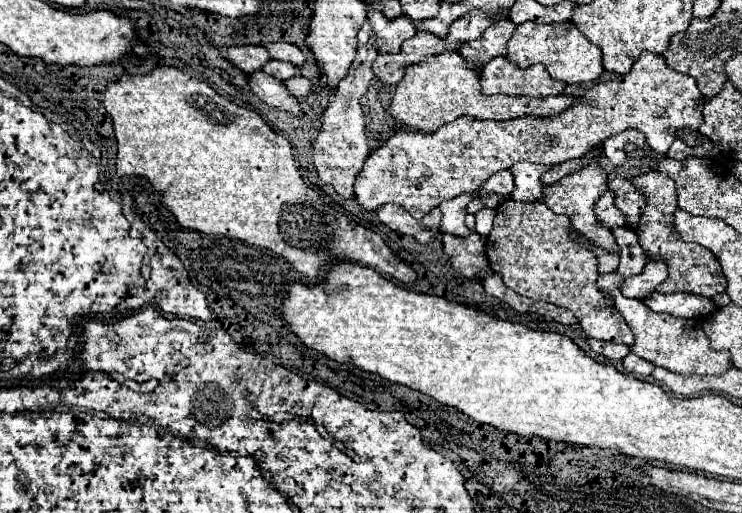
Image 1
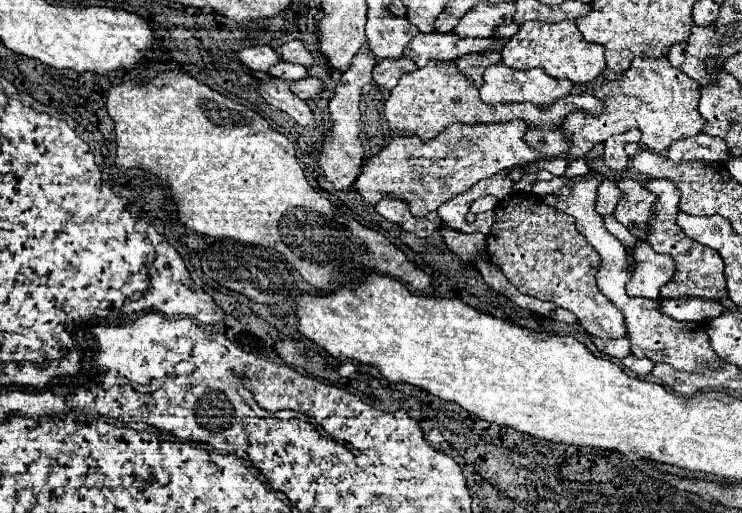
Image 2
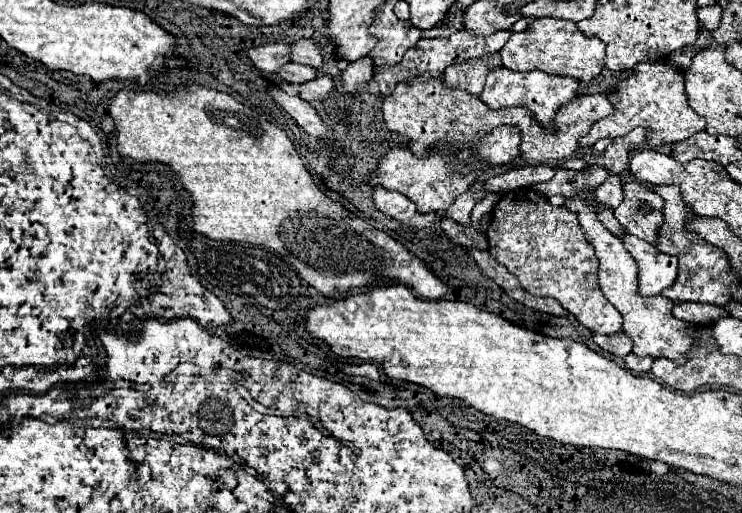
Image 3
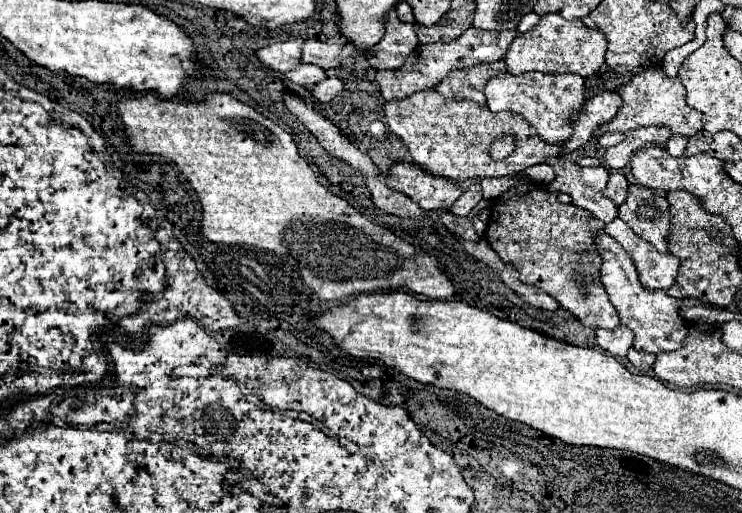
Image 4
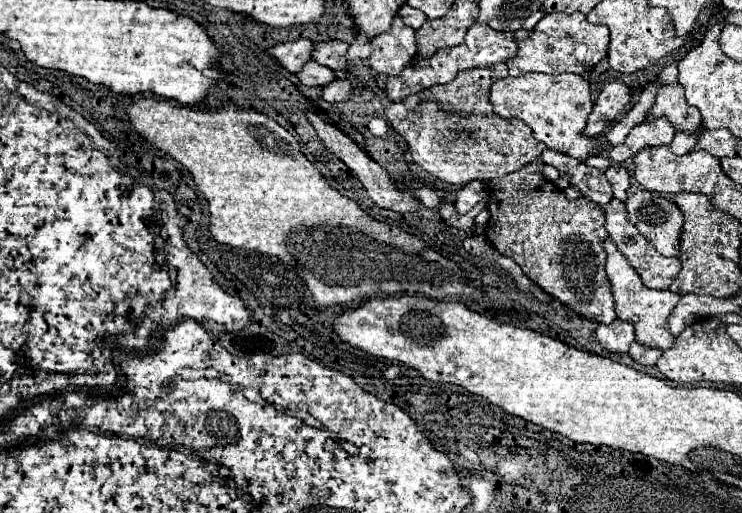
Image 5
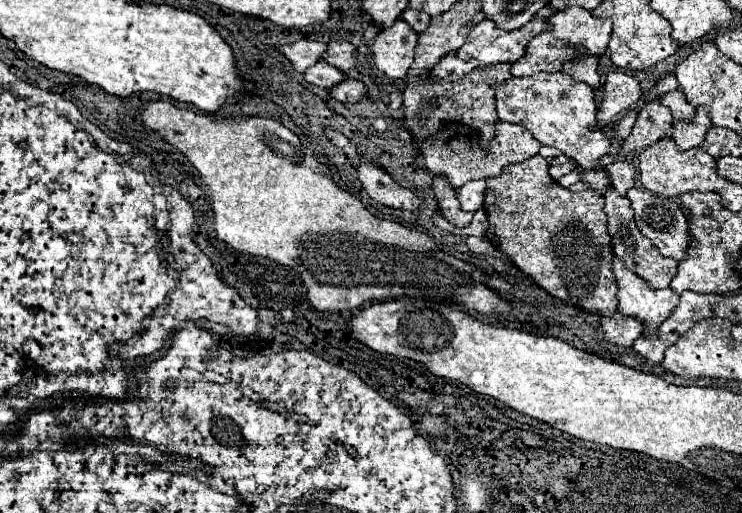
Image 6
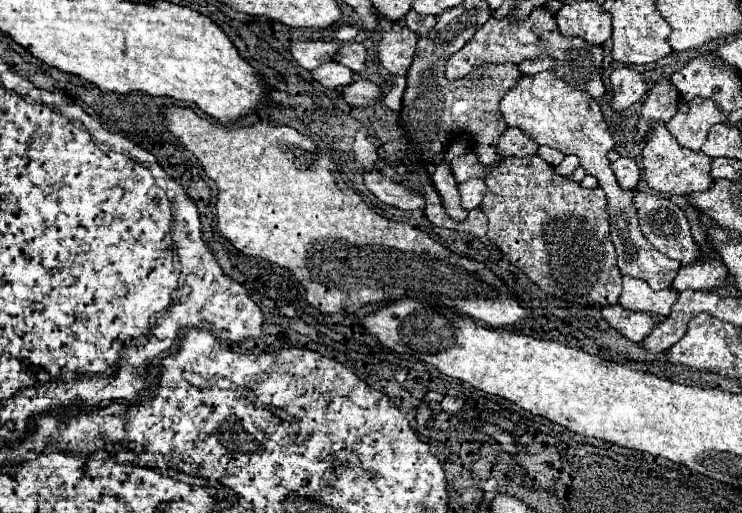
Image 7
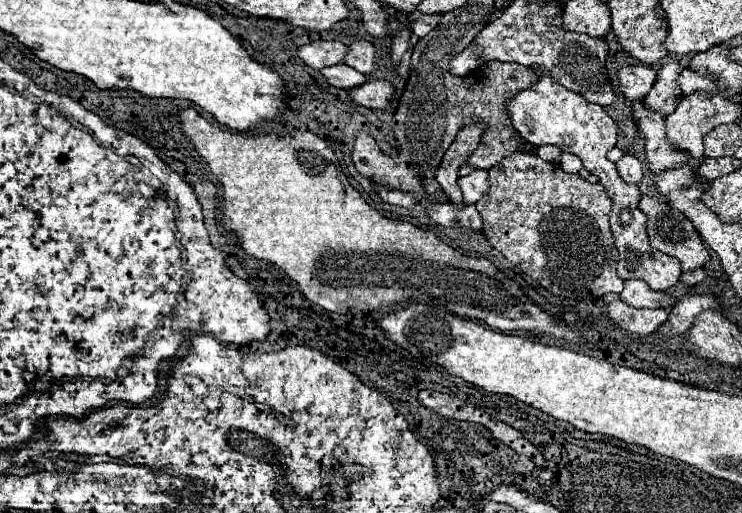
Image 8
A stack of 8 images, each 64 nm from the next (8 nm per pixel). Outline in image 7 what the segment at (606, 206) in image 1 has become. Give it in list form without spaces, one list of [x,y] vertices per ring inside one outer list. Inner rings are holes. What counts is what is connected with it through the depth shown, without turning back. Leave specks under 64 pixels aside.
[[[618,158],[616,162],[612,162],[612,172],[616,174],[620,188],[624,190],[634,190],[640,180],[640,168],[632,158]]]

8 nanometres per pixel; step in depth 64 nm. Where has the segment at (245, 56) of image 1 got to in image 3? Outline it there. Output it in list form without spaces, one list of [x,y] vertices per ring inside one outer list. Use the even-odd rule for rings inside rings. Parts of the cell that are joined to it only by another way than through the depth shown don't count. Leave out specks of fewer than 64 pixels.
[[[264,44],[246,50],[246,56],[252,64],[262,72],[276,72],[282,64],[290,62],[290,46],[288,44]]]

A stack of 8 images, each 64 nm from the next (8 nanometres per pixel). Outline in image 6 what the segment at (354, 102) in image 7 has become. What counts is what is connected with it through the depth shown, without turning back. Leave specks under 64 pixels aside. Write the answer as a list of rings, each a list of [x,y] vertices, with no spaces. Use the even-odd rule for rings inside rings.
[[[346,78],[340,84],[336,84],[336,88],[330,88],[330,96],[338,102],[346,102],[346,104],[354,104],[358,100],[362,100],[366,96],[366,88],[362,82]]]

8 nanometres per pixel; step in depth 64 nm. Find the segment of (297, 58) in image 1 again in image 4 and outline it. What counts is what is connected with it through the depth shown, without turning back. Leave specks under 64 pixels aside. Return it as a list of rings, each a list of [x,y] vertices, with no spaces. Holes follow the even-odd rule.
[[[306,40],[300,60],[306,62],[306,64],[316,64],[324,70],[330,70],[330,68],[340,66],[340,60],[338,60],[340,52],[342,52],[340,44],[328,44],[328,42],[320,42],[320,40]]]

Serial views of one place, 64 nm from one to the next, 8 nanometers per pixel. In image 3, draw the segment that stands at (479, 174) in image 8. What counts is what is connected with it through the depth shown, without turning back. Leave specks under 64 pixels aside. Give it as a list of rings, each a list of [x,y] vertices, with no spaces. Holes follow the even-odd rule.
[[[476,182],[472,184],[472,188],[464,194],[460,194],[444,212],[446,218],[450,220],[456,220],[464,226],[470,226],[470,210],[474,208],[474,204],[480,200],[480,196],[486,192],[484,182]]]

